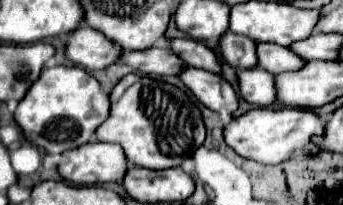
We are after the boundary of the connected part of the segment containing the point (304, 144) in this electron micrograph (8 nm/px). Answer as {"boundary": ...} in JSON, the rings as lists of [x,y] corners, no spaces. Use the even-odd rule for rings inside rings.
{"boundary":[[[253,108],[245,112],[239,118],[233,118],[225,130],[223,138],[227,146],[231,146],[239,156],[261,162],[261,164],[279,164],[291,156],[295,148],[305,148],[311,154],[317,154],[319,150],[309,142],[313,134],[323,132],[323,122],[311,112],[303,108],[283,108],[283,110],[271,110],[271,108]]]}

